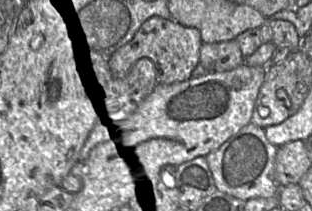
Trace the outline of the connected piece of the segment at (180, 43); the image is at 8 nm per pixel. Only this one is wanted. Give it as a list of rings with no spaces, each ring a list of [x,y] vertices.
[[[152,16],[140,26],[127,44],[106,58],[106,76],[110,79],[121,78],[137,60],[149,58],[155,64],[159,84],[169,85],[186,81],[192,77],[193,70],[200,64],[202,44],[198,29],[183,26],[172,18]]]

